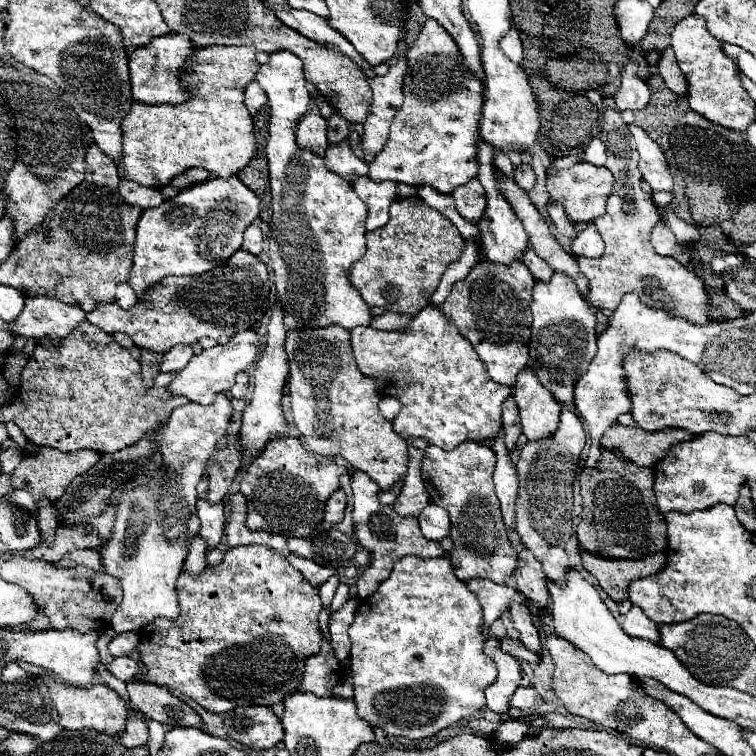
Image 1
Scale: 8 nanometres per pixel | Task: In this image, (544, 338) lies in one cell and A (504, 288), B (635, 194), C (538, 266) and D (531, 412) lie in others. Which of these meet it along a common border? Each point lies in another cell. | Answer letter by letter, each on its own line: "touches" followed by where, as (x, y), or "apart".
A: touches (531, 324)
B: touches (589, 304)
C: touches (546, 281)
D: touches (545, 387)

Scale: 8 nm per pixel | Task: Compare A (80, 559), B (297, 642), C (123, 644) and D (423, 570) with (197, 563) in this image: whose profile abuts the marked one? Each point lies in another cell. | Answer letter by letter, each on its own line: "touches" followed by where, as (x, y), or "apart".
A: apart
B: touches (193, 574)
C: apart
D: apart

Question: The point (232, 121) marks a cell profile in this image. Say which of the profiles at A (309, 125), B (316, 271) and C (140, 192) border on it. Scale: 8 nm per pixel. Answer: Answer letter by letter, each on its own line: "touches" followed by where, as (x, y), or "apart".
A: apart
B: touches (261, 86)
C: touches (138, 183)

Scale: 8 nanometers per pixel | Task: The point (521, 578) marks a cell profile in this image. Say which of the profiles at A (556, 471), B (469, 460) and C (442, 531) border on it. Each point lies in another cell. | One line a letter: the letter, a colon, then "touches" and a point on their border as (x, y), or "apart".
A: touches (538, 560)
B: touches (516, 567)
C: apart

